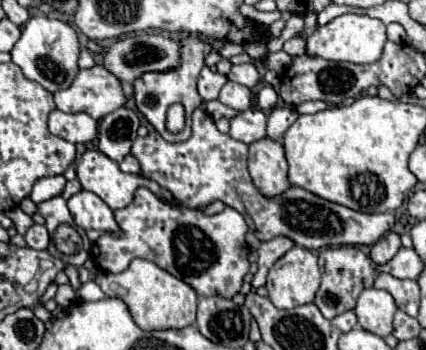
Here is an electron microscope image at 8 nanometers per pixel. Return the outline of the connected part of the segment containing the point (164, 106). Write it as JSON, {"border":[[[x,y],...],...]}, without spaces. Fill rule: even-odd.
{"border":[[[187,36],[183,42],[181,42],[181,66],[177,70],[171,70],[171,72],[163,72],[163,74],[145,74],[141,76],[139,80],[135,80],[135,102],[137,102],[137,108],[145,114],[145,118],[155,126],[155,130],[167,140],[167,142],[181,142],[181,140],[187,140],[191,136],[191,114],[193,110],[203,102],[199,92],[197,92],[197,76],[201,72],[201,68],[205,66],[203,60],[205,56],[211,52],[211,46],[207,42],[203,42],[201,38],[197,36]],[[173,104],[183,104],[185,108],[185,128],[177,134],[169,132],[165,122],[167,122],[167,110],[169,106]]]}

